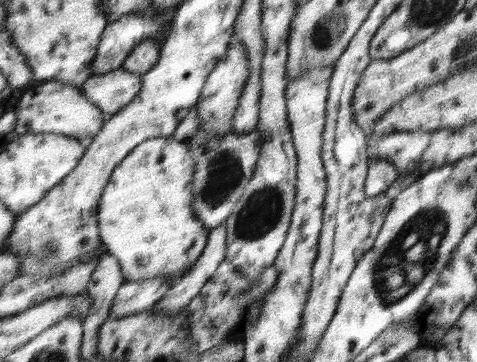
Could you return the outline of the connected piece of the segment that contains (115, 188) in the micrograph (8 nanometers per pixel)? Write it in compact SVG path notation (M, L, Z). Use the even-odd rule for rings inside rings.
M171 135L142 142L111 173L98 204L98 227L102 244L118 260L124 283L175 277L177 272L195 265L202 256L209 240L209 228L195 214L195 206L192 205L196 161L196 155L189 150L186 142L179 142Z

